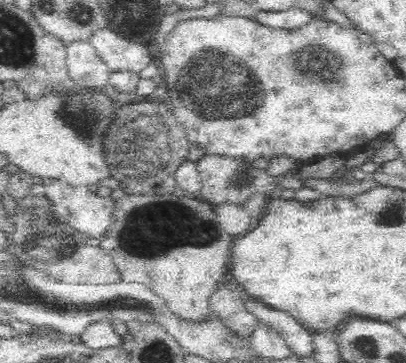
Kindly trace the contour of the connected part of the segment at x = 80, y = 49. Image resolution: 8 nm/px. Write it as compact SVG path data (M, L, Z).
M85 41L66 43L66 67L70 78L79 88L105 86L112 73L99 58L93 45Z

